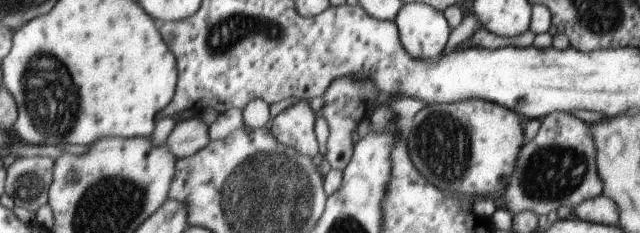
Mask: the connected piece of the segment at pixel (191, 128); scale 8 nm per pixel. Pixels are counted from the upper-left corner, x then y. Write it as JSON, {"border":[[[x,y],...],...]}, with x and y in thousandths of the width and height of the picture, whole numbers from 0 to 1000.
{"border":[[[303,498],[283,515],[269,554],[259,614],[273,674],[298,674],[327,614],[325,541]]]}

